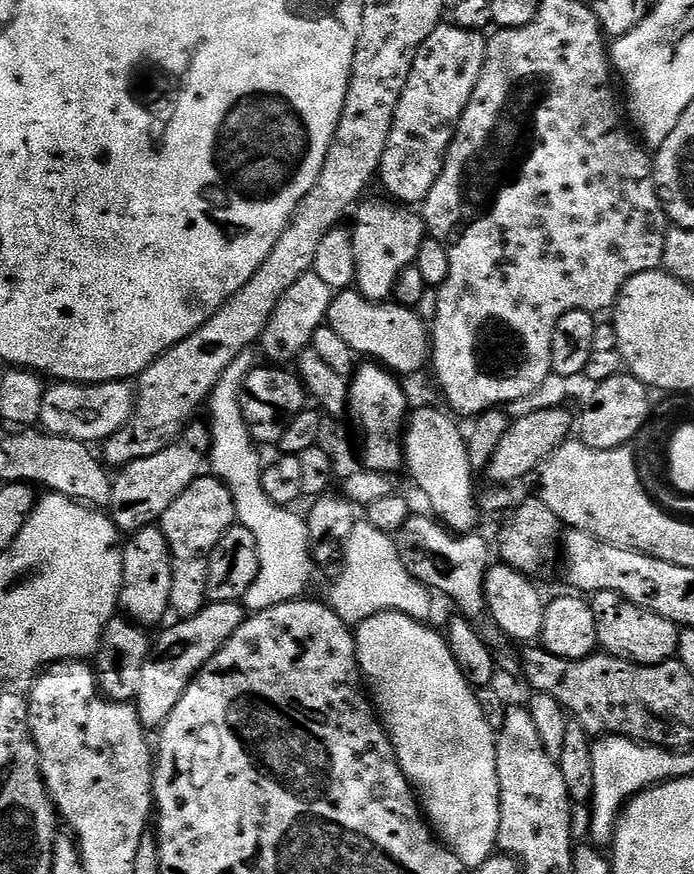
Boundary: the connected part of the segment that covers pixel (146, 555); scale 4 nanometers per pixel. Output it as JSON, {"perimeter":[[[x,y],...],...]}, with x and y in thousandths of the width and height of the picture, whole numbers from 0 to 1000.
{"perimeter":[[[229,602],[206,604],[189,610],[177,624],[176,661],[179,668],[173,672],[171,699],[200,714],[209,721],[219,721],[223,714],[235,715],[236,708],[245,705],[248,690],[245,675],[251,670],[251,652],[245,620],[239,620],[239,611]]]}

